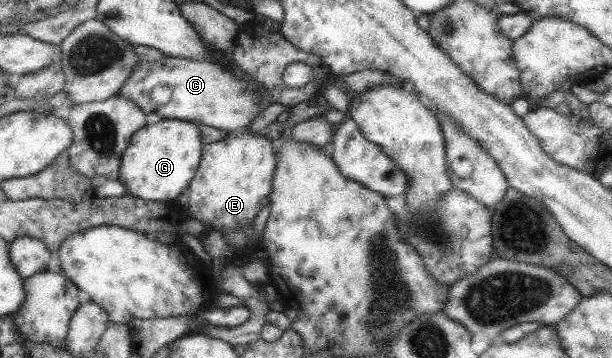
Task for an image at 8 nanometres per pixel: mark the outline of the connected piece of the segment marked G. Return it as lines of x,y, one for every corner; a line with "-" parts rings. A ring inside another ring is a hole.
150,119
148,124
140,128
128,144
128,148
122,154
119,168
120,184
126,186
129,196
148,202
175,203
185,187
191,183
197,168
204,143
200,137
200,129
192,122
177,119

